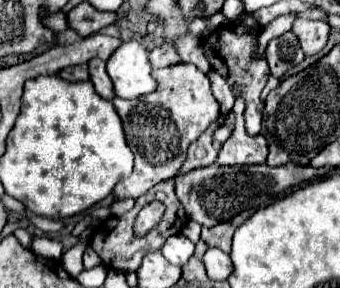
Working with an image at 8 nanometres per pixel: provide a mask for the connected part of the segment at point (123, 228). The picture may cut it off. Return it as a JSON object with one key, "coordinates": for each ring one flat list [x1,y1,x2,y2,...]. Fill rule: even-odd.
{"coordinates":[[164,180,164,182,158,182,158,186,150,188,144,196,140,196,130,212,126,212,124,216,116,218,114,224,112,224,112,228,110,228,110,222,106,222,108,228,102,226,100,230,96,230,96,232,92,234,92,238,90,238,90,244,92,244,94,252,104,260,104,264,106,264,108,268,120,270,120,272,136,272,136,270,140,268,140,264,142,264,142,258,144,258,148,252,160,250,160,248,164,246,166,238,168,238,170,234,180,232,180,230,186,226,186,222,188,222,188,216,186,216,186,212,184,212,184,208,182,208,180,200,176,198,176,192,174,192,174,180],[152,200,164,202,164,206,166,206,164,218,162,218,162,222,160,222,152,232,148,232,144,238,136,238,134,232,132,232,134,218,136,218,138,212,140,212,146,204,150,204]]}

